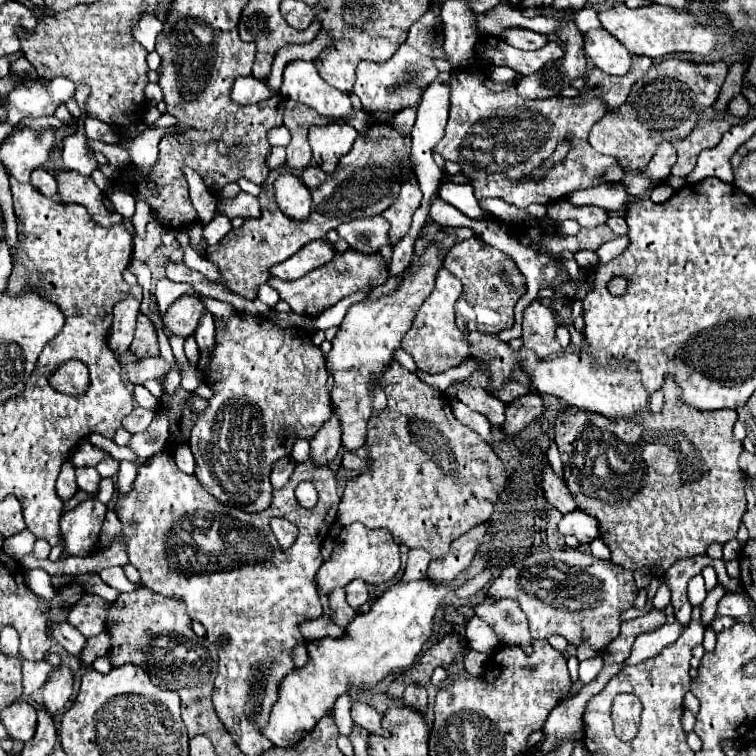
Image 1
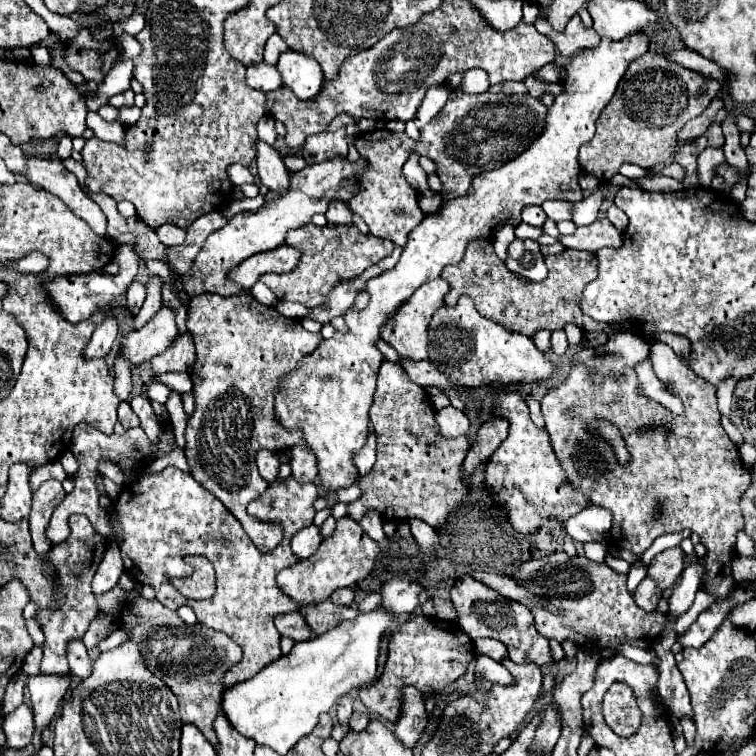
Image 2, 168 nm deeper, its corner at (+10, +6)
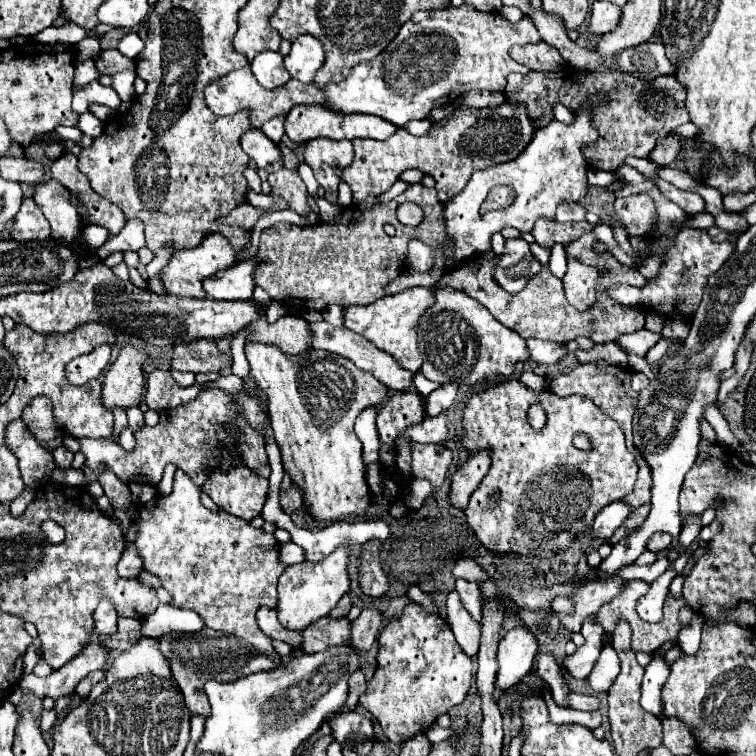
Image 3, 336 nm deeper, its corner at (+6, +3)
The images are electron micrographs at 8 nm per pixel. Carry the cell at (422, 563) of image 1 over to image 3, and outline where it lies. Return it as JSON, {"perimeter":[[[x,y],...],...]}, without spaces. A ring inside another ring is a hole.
{"perimeter":[[[323,616],[321,620],[309,624],[309,628],[303,630],[303,650],[305,652],[323,652],[329,646],[345,642],[349,638],[351,624],[353,622],[347,616],[343,616],[343,618]]]}

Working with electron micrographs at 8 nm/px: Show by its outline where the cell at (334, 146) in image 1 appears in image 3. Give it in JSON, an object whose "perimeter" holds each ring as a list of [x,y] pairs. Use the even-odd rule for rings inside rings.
{"perimeter":[[[317,138],[305,148],[305,162],[313,168],[317,182],[325,188],[325,200],[337,204],[337,186],[341,172],[353,162],[353,144],[349,140]]]}

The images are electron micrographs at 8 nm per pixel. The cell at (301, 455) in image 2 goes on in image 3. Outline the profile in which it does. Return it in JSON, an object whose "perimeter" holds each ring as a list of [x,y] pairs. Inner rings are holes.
{"perimeter":[[[291,484],[289,490],[281,492],[281,506],[287,514],[293,514],[301,504],[303,504],[303,496],[301,496],[301,488],[297,488],[297,484]]]}

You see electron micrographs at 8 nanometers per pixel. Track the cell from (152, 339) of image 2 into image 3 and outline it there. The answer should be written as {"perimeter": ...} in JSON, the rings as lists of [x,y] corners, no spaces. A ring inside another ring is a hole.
{"perimeter":[[[125,344],[119,358],[107,370],[103,380],[103,404],[115,406],[139,406],[145,396],[145,372],[143,364],[151,360],[143,348]]]}

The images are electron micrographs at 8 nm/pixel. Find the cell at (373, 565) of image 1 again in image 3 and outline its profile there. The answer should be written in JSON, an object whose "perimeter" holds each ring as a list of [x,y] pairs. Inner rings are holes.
{"perimeter":[[[341,544],[321,562],[301,562],[285,568],[285,572],[279,576],[279,606],[277,606],[279,622],[285,628],[289,630],[307,628],[315,620],[327,616],[339,604],[339,600],[349,592],[351,580],[347,566],[349,566],[351,548],[353,544]]]}

